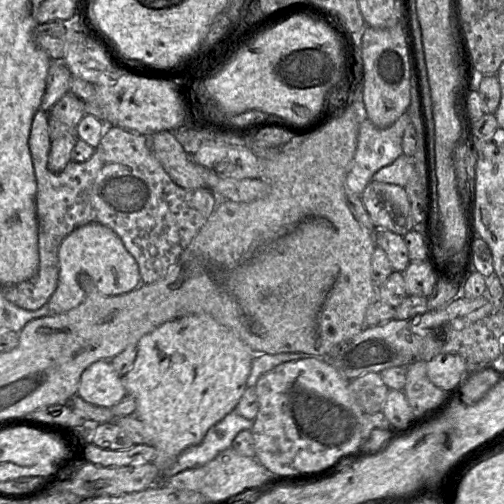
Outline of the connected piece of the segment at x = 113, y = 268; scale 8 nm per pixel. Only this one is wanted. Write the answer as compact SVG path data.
M90 222L73 230L62 241L58 283L47 305L50 313L62 314L91 295L122 295L135 290L141 283L138 264L119 236L107 226Z

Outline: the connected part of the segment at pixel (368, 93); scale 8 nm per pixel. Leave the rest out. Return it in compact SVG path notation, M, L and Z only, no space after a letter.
M401 22L387 29L367 27L361 37L361 56L365 117L378 128L387 128L407 111L411 101L411 63Z

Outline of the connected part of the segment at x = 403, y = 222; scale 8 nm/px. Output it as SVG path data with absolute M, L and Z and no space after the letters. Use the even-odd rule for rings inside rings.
M371 180L362 192L361 200L376 230L389 230L403 237L413 230L414 222L404 187Z

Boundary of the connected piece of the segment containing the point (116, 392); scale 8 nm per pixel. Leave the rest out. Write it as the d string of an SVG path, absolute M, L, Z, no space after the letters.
M109 360L91 364L81 375L77 394L95 406L111 408L127 394L120 377Z

